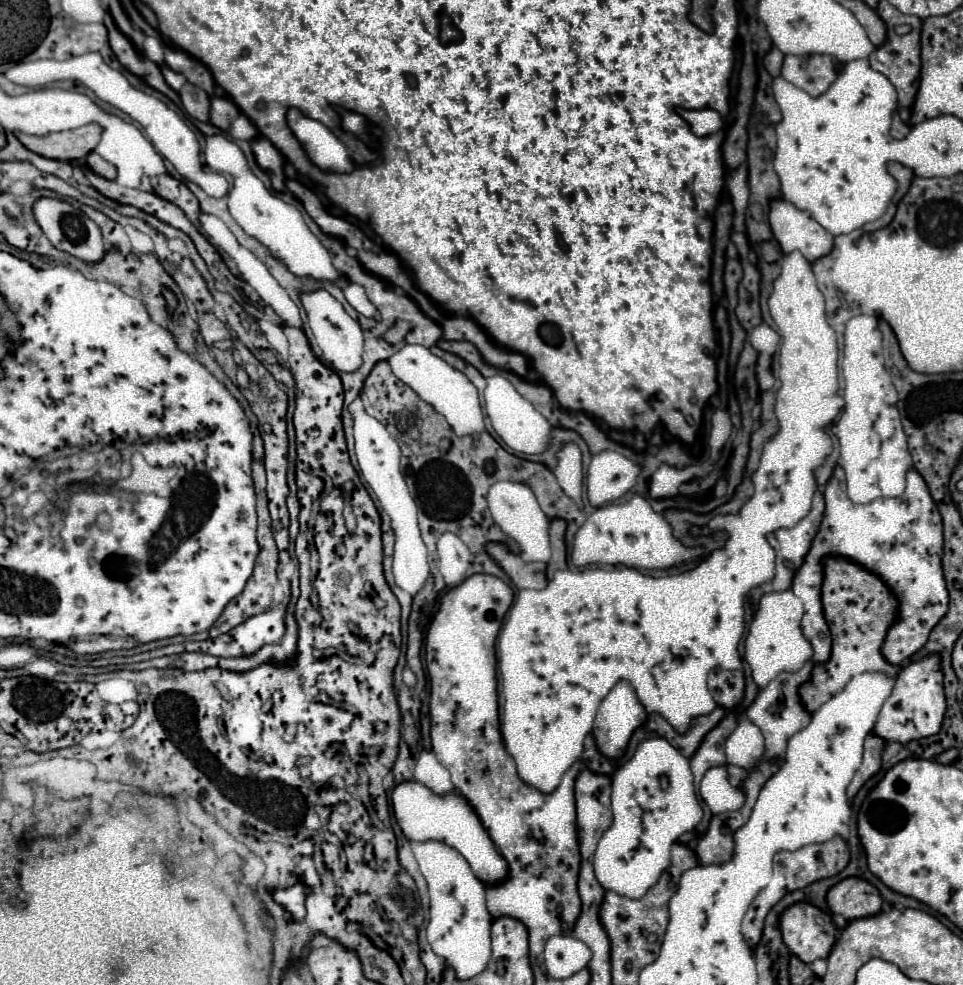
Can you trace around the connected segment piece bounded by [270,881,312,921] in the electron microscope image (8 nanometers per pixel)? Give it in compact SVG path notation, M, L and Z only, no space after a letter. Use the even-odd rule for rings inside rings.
M298 881L286 889L272 889L270 891L274 901L278 905L282 905L292 921L302 921L306 911L304 911L304 901L306 897L312 893L312 889L308 885L304 885L304 881Z

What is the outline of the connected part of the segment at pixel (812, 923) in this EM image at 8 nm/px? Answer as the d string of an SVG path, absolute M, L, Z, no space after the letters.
M796 903L788 907L780 917L784 943L804 963L826 959L836 941L836 929L832 927L832 935L826 933L824 927L816 923L816 913L818 911L812 909L812 905Z

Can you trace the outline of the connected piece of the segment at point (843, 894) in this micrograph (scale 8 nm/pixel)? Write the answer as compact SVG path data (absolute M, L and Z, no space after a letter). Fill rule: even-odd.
M848 877L828 891L828 907L832 913L848 921L876 915L882 909L880 891L864 879Z

